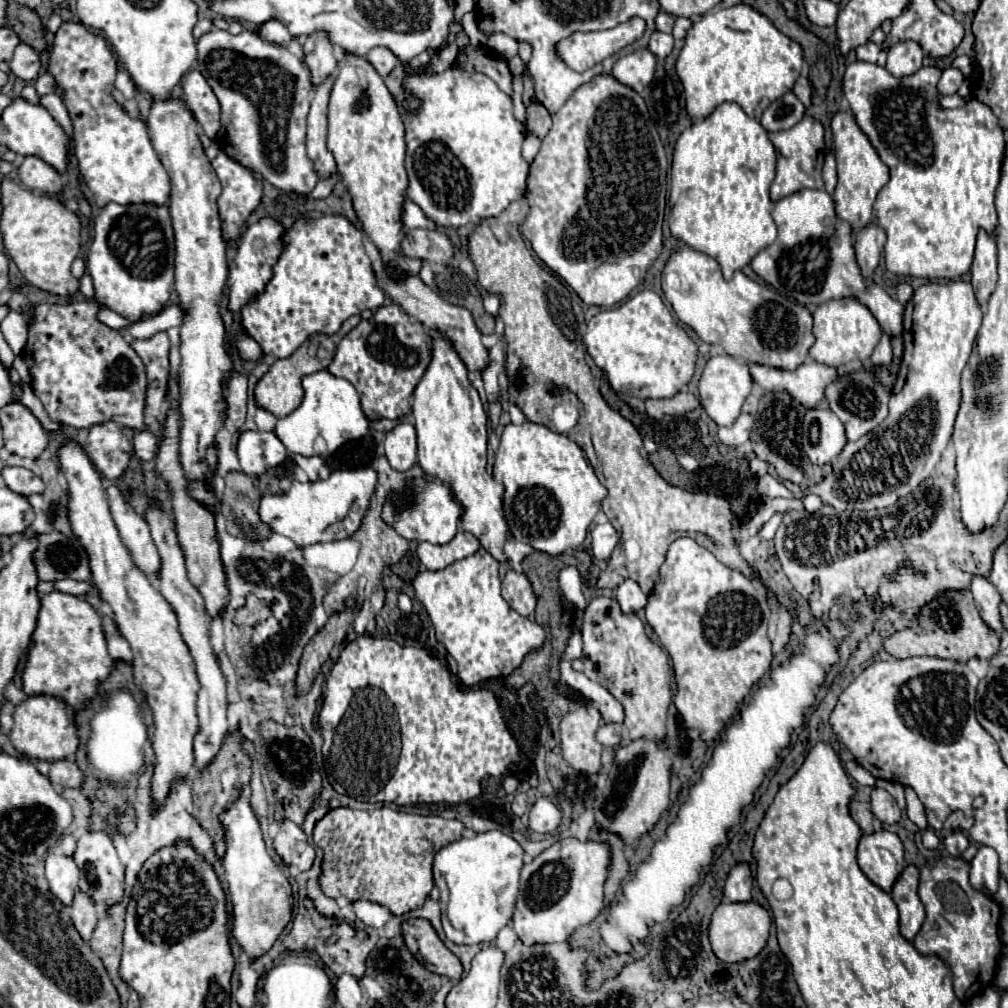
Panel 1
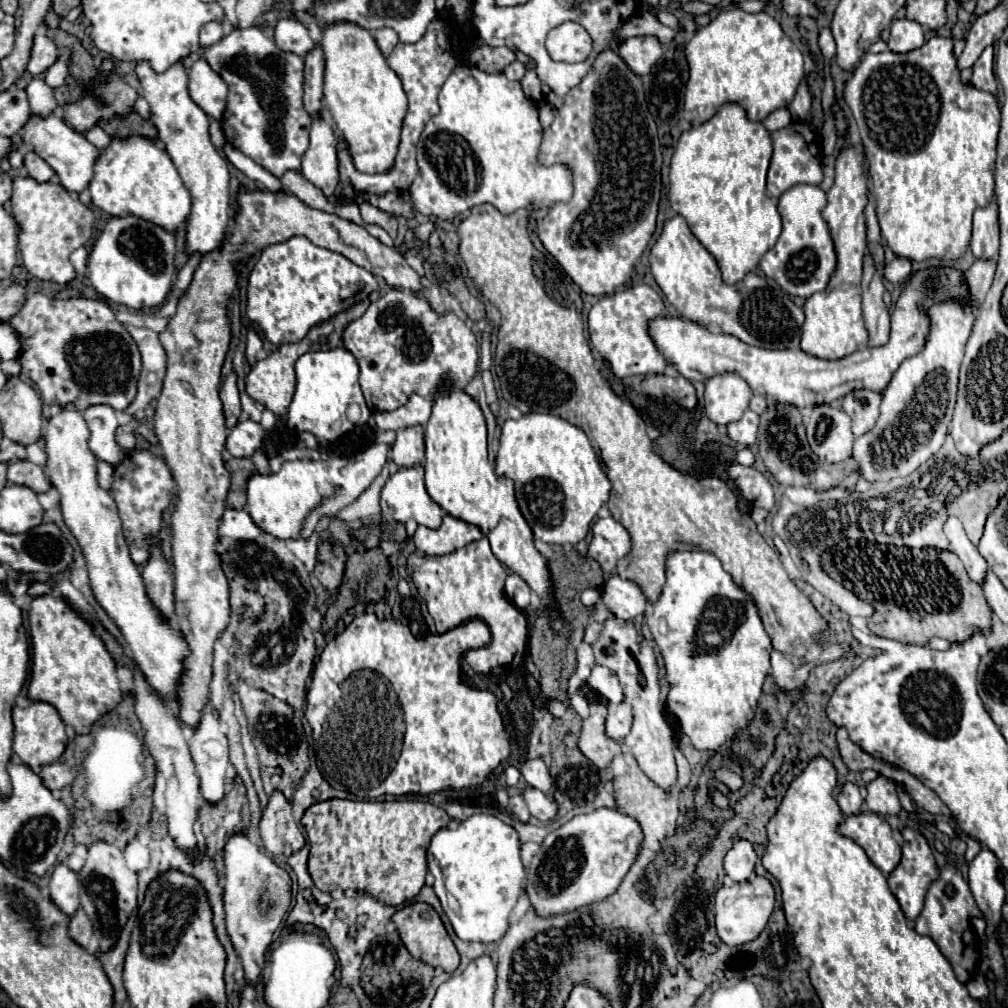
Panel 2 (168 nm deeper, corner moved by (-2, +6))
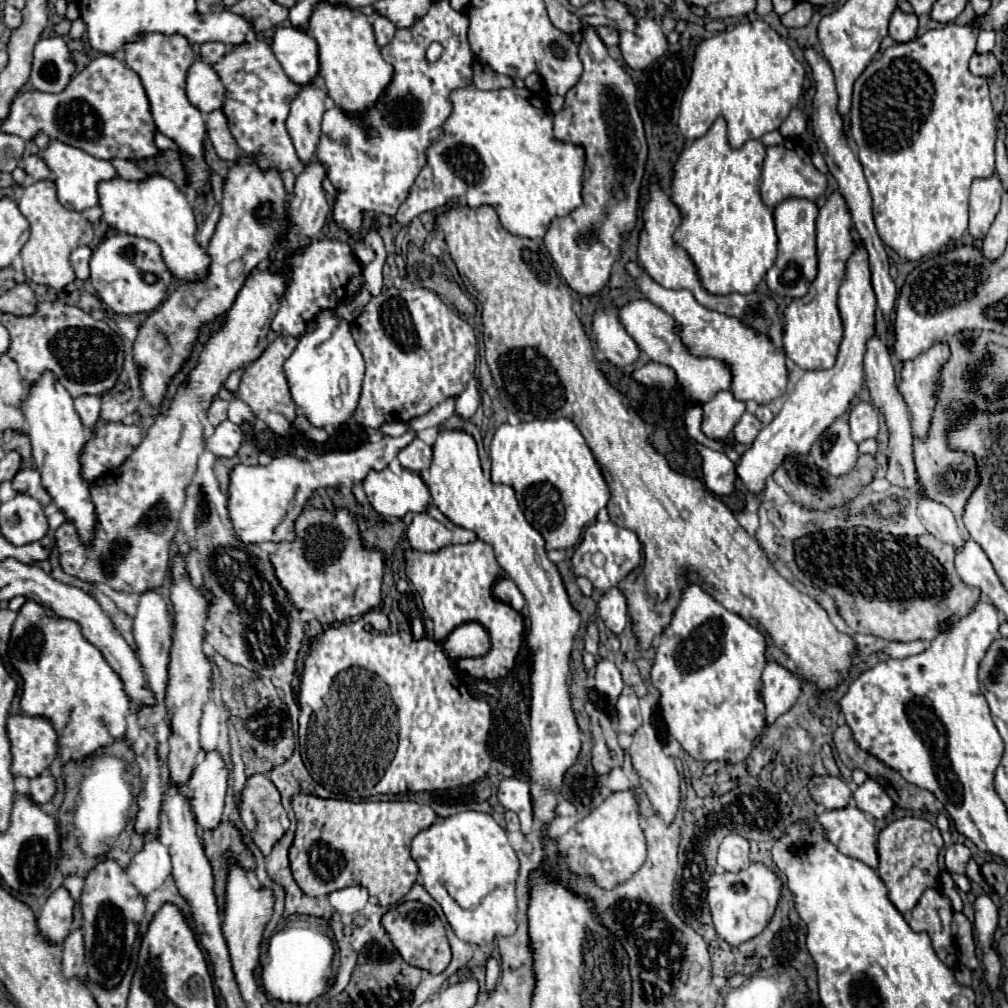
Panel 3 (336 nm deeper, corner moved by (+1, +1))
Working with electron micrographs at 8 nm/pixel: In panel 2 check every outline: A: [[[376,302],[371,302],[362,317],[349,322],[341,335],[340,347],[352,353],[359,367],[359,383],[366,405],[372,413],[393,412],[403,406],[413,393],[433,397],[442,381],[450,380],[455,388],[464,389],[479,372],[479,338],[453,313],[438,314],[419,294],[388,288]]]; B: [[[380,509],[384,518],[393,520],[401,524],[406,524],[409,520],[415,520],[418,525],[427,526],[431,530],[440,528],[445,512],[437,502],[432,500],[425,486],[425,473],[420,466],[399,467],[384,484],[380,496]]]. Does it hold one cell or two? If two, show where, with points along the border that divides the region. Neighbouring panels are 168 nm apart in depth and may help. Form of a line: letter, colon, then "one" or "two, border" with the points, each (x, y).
A: one
B: one

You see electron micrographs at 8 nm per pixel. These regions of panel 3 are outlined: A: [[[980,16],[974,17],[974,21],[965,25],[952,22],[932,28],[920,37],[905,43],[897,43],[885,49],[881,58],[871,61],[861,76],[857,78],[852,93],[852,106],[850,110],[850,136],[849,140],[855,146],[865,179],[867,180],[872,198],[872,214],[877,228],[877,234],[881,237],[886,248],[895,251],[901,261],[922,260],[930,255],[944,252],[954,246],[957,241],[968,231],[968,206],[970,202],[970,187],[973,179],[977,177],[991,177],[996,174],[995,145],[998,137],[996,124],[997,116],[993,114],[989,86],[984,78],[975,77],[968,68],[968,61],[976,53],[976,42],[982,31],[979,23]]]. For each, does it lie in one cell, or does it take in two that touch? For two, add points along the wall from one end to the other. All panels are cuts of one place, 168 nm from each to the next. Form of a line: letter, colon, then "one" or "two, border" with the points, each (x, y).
A: one

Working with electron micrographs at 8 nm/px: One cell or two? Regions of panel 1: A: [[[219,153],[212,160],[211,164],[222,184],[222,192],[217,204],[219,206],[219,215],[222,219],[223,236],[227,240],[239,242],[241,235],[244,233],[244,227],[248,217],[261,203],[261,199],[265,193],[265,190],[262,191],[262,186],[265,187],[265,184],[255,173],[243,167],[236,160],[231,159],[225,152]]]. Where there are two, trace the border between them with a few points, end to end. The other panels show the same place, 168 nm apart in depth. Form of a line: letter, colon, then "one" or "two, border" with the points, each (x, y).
A: one

